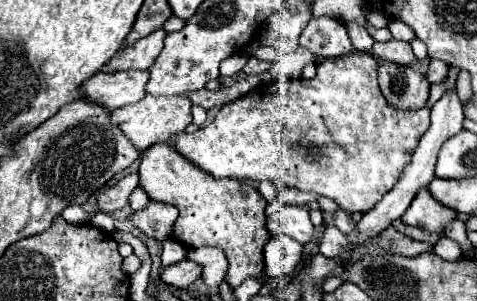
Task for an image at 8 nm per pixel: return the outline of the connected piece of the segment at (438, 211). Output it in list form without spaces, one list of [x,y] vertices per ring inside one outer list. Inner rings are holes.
[[[422,188],[410,208],[402,214],[402,222],[408,226],[418,226],[430,234],[444,236],[446,224],[450,224],[456,218],[456,212],[442,206],[438,200],[434,200],[428,192],[428,188]]]

